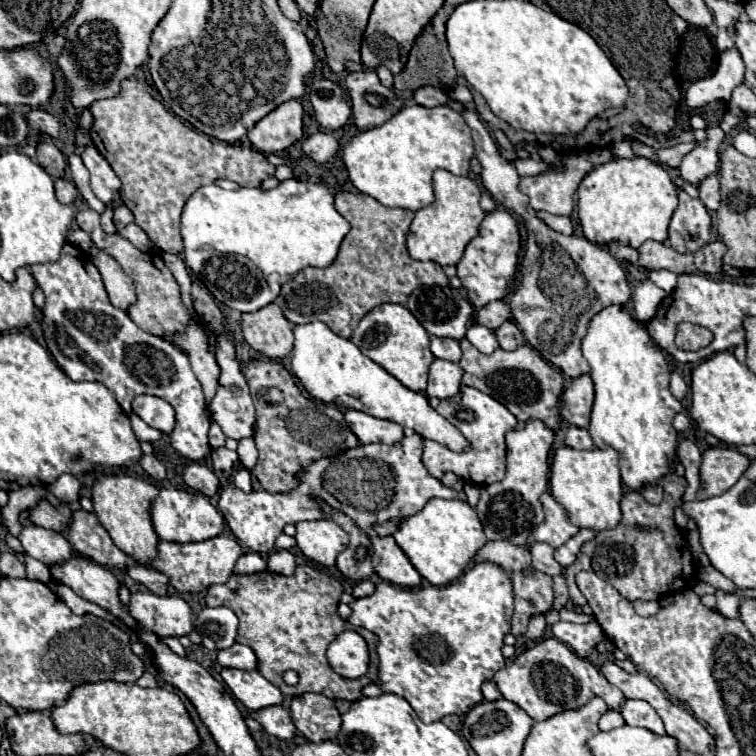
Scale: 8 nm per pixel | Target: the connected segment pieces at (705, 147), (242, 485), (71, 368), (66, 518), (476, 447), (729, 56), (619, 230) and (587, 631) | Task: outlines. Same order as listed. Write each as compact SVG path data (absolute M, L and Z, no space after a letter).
M708 128L708 140L698 144L690 154L684 156L682 164L680 164L680 176L698 186L708 174L718 172L720 170L720 154L718 154L718 146L724 140L724 132L722 128Z
M240 468L240 470L234 474L234 484L236 484L240 490L250 492L250 490L252 490L252 476L250 476L250 470Z
M72 244L62 246L62 254L56 262L46 262L46 264L32 264L28 266L32 276L36 278L38 286L46 294L46 304L44 304L44 320L42 320L42 330L46 338L46 346L58 366L76 382L82 380L92 380L104 384L108 390L112 390L114 398L122 406L125 413L132 412L132 400L138 394L152 394L162 400L166 400L174 410L176 410L176 430L170 434L170 444L174 450L178 450L184 458L188 460L202 460L210 452L208 444L208 428L210 428L210 418L206 410L206 400L202 386L192 372L190 360L184 352L180 352L172 342L148 334L140 330L124 310L118 310L110 304L102 276L98 268L92 264L86 252L78 250Z
M42 498L36 506L32 506L28 510L30 514L30 520L36 524L36 526L42 526L42 528L50 528L50 530L56 530L56 532L64 532L64 528L68 526L70 522L70 516L72 516L72 510L64 504L60 506L52 506L46 498Z
M462 386L460 394L454 398L446 398L436 406L436 412L442 414L444 418L448 418L448 422L452 422L472 444L470 452L452 452L448 448L444 448L438 442L432 440L424 440L424 454L422 454L422 462L428 468L428 472L436 478L442 478L444 472L454 472L458 474L464 482L474 480L472 484L478 486L486 486L492 482L498 482L500 478L504 478L506 474L506 442L504 436L508 430L514 430L518 426L516 416L500 402L496 402L492 396L470 388L470 386Z
M736 48L720 54L720 66L712 78L694 82L686 92L686 106L700 108L714 100L730 100L732 90L744 82L744 60Z
M644 156L616 158L596 166L584 176L578 186L578 218L584 236L596 244L618 240L632 248L646 240L664 242L668 238L668 224L678 206L678 186L668 170Z
M558 620L556 624L550 626L554 638L566 642L578 656L586 658L590 654L590 650L602 642L600 636L600 626L596 622L590 624L572 624L572 622L564 622Z

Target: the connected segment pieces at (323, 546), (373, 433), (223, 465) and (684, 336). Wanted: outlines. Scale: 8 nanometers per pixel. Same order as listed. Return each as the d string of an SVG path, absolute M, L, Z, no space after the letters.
M330 518L296 524L296 542L306 558L334 566L336 556L348 546L348 534Z
M348 410L344 414L344 420L346 420L348 428L358 436L358 440L362 444L368 444L368 442L394 444L394 442L402 440L402 436L404 436L404 428L400 424L390 422L390 420L374 418L370 414L366 414L366 412Z
M228 448L212 450L212 466L214 466L214 470L230 472L236 460L238 460L238 454L234 450L228 450Z
M682 322L676 330L676 346L680 346L680 350L700 350L708 346L708 342L712 342L712 332L704 326Z

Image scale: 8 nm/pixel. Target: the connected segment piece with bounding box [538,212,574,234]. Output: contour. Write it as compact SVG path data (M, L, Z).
M538 212L538 216L556 232L562 232L562 234L574 234L574 224L568 216L552 216L548 212Z

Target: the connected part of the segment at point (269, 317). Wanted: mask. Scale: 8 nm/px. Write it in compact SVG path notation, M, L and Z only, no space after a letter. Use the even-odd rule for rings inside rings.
M268 304L252 314L242 314L242 332L246 342L270 360L282 360L290 354L294 348L292 328L294 326L284 318L276 304Z

